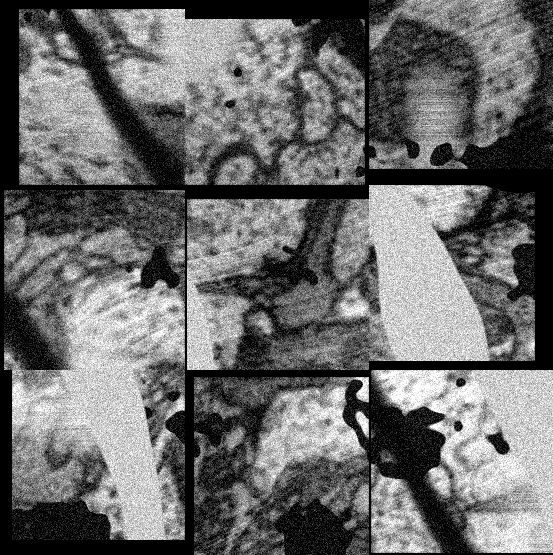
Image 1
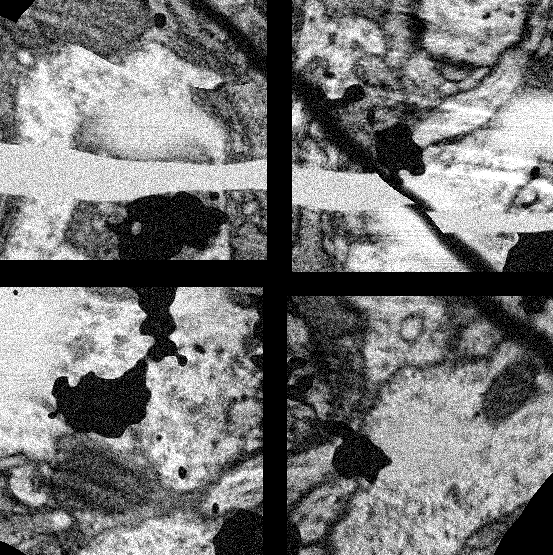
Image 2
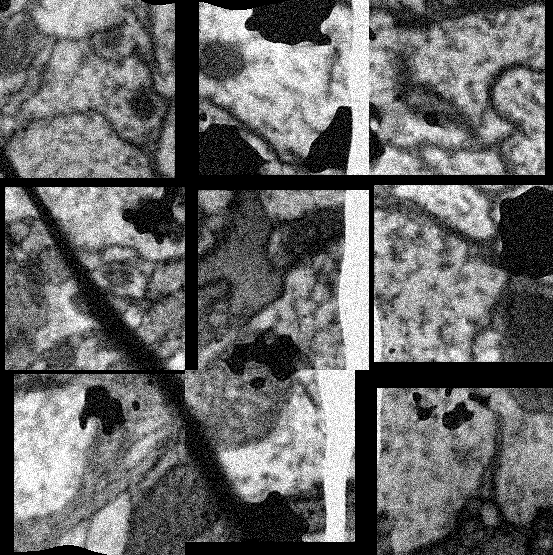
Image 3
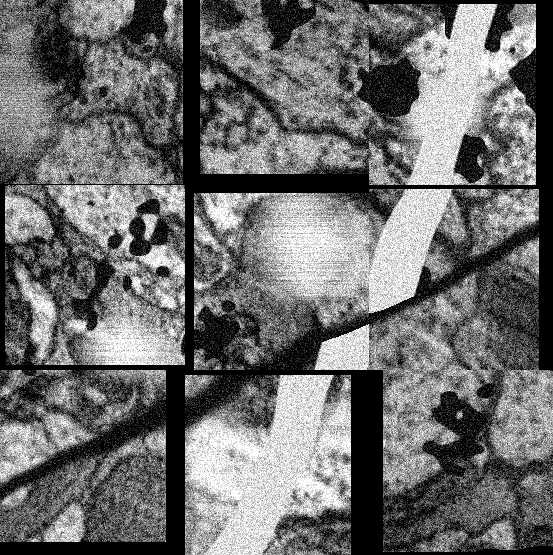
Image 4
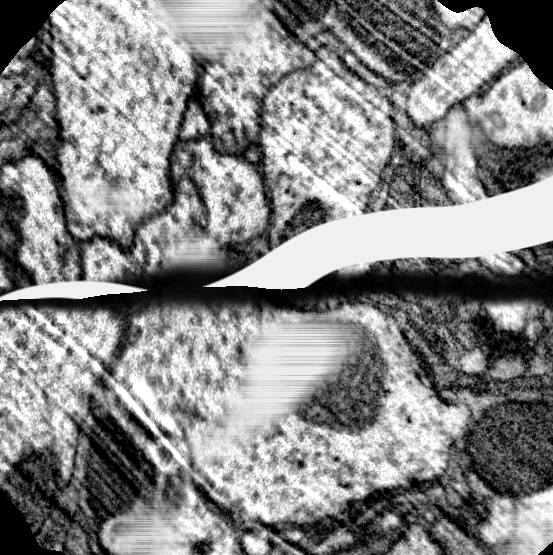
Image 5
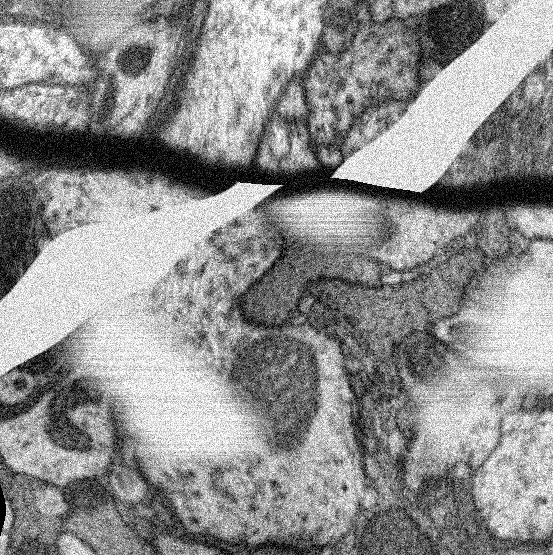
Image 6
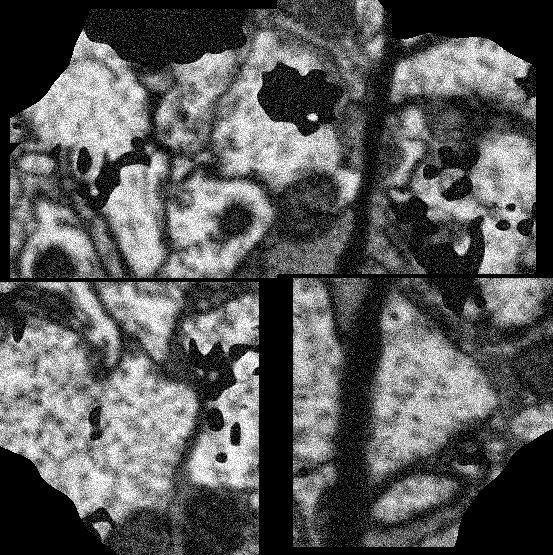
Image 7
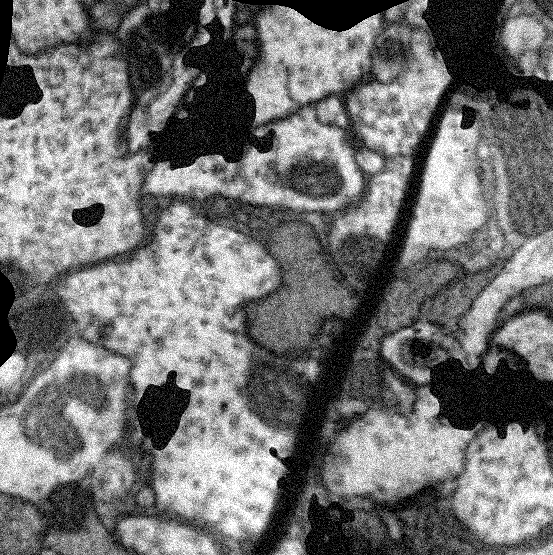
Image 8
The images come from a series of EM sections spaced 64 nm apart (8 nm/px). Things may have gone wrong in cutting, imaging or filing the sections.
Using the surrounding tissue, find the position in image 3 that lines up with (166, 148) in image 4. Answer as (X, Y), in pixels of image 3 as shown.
(142, 139)

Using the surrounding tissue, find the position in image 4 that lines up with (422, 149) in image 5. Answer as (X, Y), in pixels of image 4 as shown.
(50, 253)

